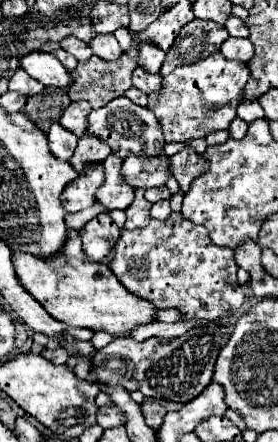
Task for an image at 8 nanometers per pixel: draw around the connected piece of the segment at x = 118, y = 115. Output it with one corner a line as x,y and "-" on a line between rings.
125,96
111,100
107,106
99,108
99,110
91,110
87,122
89,122
87,132
101,138
103,142
107,142
111,146
113,154
117,154
119,158
127,158
129,154
141,154
141,152
145,152
147,156
155,156
155,154
163,152
165,140
163,140
163,132
161,132
161,126
157,122
155,114
149,108
133,104

